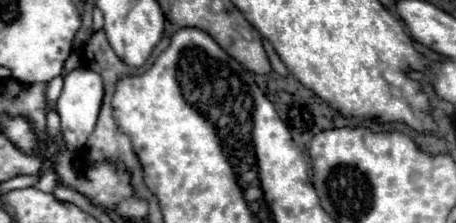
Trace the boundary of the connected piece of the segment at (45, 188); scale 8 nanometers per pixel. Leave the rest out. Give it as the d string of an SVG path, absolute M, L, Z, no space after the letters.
M46 172L42 178L40 178L40 182L36 184L36 188L38 190L42 190L42 192L54 192L54 188L58 186L58 176L56 176L56 172Z

